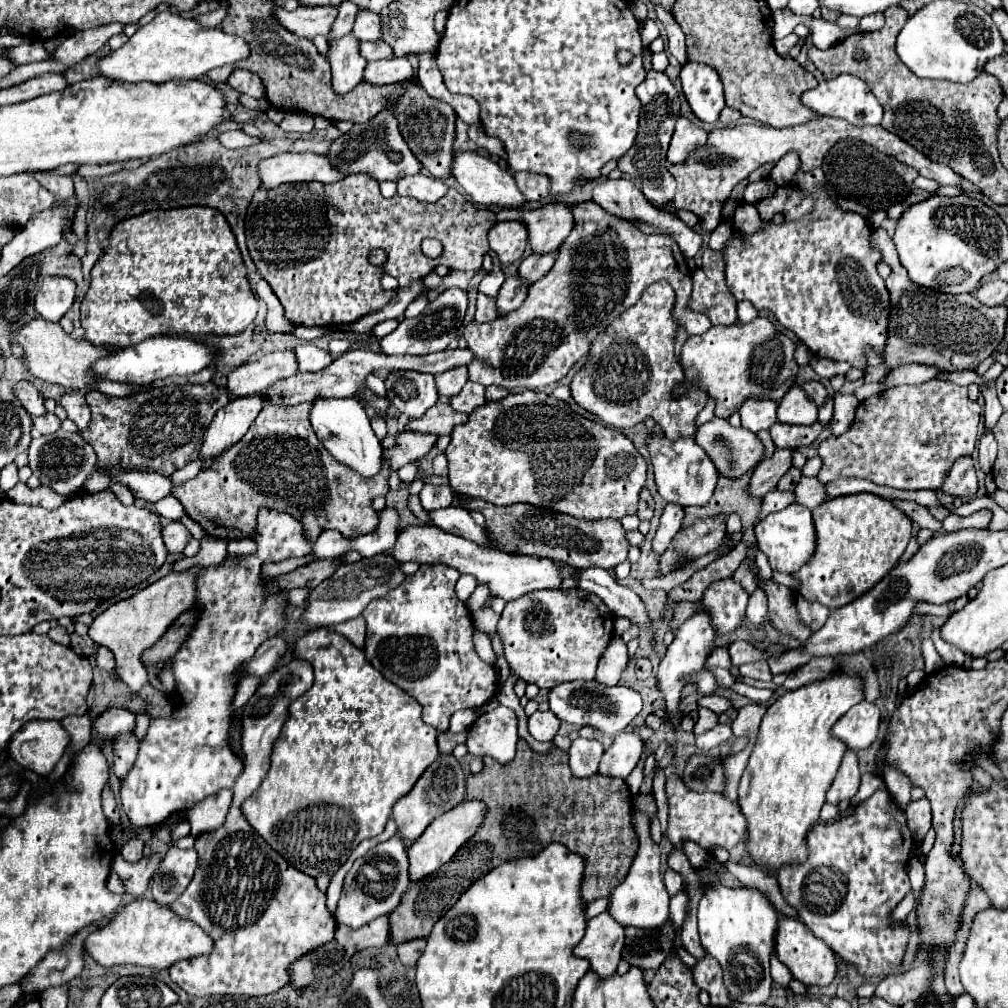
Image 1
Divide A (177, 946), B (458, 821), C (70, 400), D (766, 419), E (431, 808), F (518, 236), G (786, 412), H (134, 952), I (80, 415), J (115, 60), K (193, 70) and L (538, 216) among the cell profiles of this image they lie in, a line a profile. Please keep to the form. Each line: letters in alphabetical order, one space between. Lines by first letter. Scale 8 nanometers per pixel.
A H
B
C I
D
E
F
G
J K
L

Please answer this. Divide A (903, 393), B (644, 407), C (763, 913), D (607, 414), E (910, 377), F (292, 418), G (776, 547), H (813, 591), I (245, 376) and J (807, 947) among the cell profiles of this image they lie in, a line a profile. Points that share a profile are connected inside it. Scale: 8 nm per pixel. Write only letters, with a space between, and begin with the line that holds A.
A
B D
C
E
F
G
H
I
J

